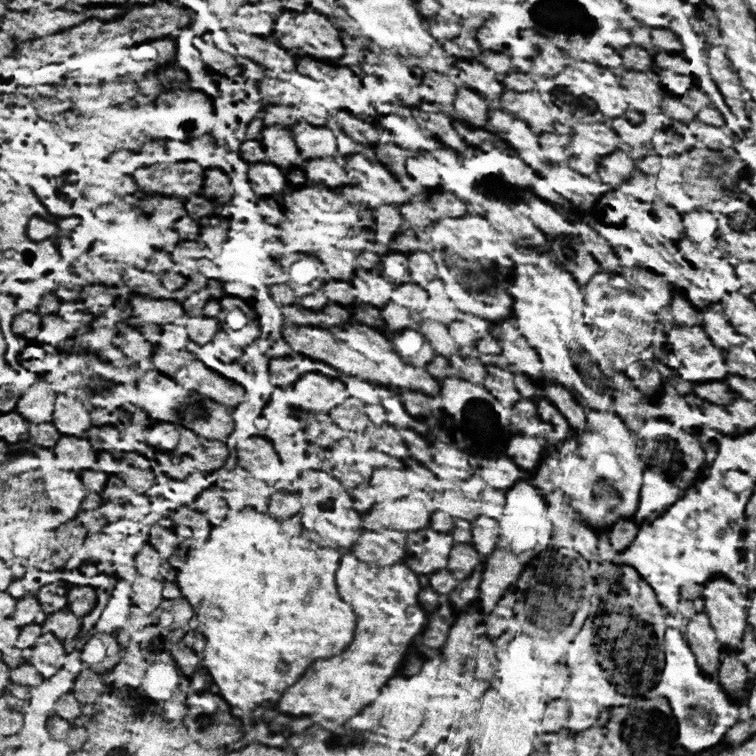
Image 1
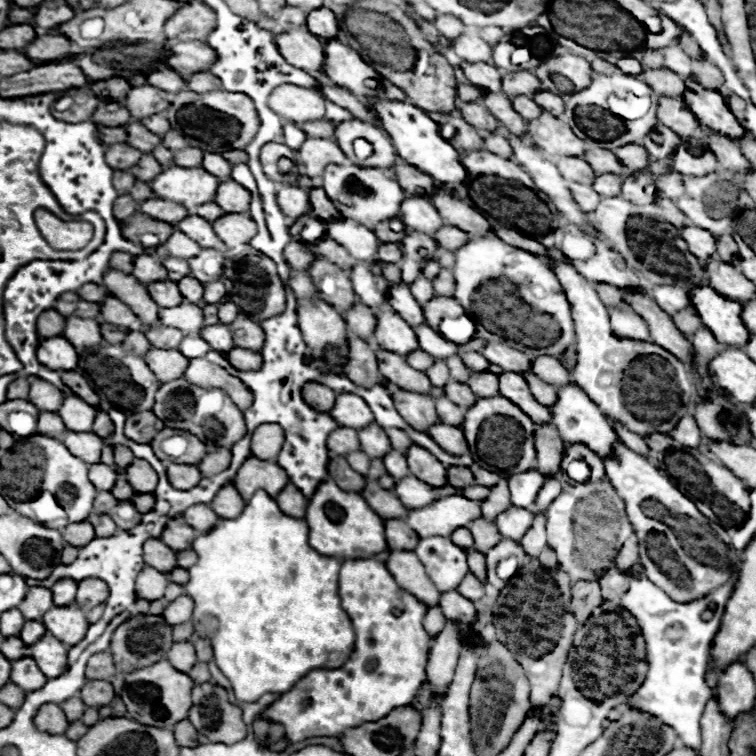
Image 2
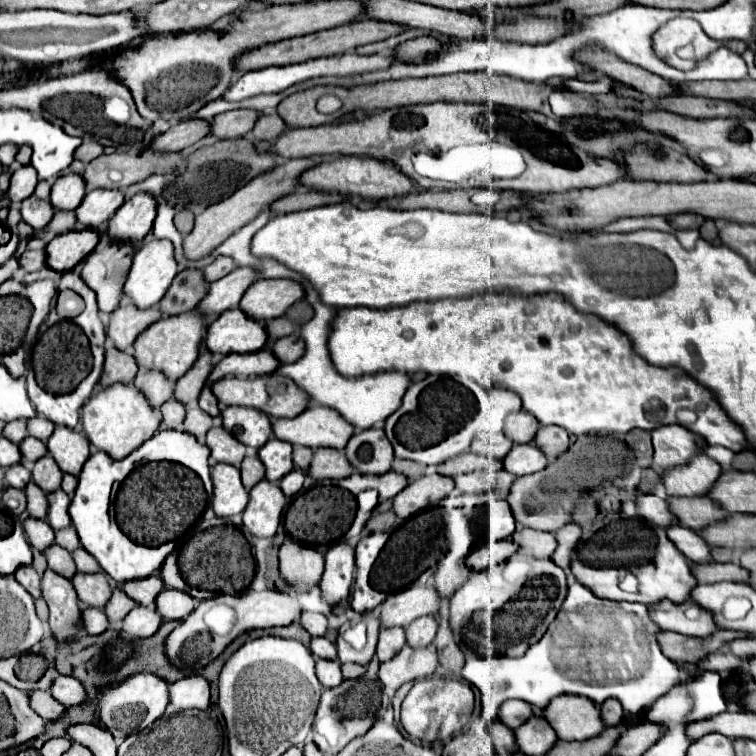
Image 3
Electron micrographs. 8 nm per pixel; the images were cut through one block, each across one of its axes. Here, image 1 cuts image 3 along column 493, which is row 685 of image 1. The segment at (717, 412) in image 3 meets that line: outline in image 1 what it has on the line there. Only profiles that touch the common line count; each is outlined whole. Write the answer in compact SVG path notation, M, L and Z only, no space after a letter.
M352 552L342 556L336 584L340 598L350 602L356 612L356 636L350 648L340 658L316 660L302 674L302 678L282 692L278 710L296 718L328 718L348 720L370 706L382 686L398 672L400 656L414 644L416 636L428 622L426 610L420 606L418 596L424 590L420 576L412 574L401 562L380 568L376 564L364 564Z

